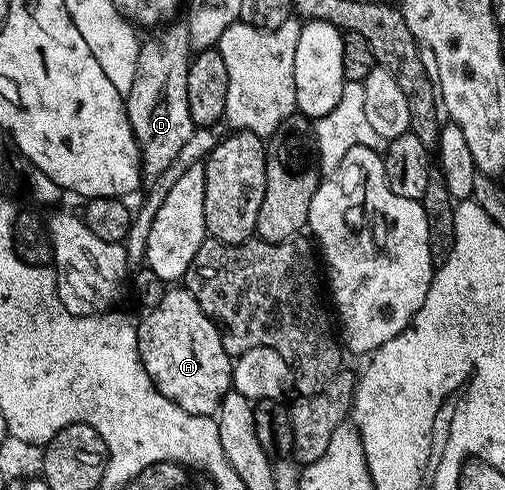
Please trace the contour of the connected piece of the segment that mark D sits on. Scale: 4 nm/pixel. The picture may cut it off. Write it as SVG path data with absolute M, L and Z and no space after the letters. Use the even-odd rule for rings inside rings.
M174 20L155 29L150 39L138 46L134 76L124 94L126 115L142 153L142 173L153 180L179 161L182 149L196 133L188 112L188 68L192 51L185 21ZM171 25L171 26L170 26ZM146 42L146 43L145 43Z

